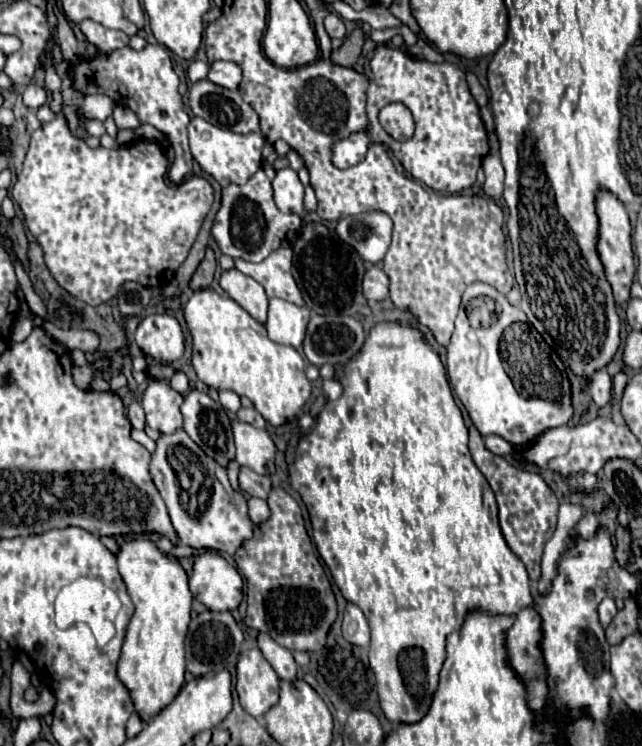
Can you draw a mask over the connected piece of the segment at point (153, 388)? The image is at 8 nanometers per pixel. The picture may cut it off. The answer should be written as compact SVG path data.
M152 380L144 394L142 394L142 408L146 412L146 424L152 430L158 430L162 434L172 434L176 428L182 426L182 414L180 414L180 406L182 406L184 398L180 392L176 392L168 382L164 380Z

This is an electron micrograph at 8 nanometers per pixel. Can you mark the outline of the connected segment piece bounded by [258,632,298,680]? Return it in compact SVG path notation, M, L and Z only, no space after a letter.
M258 632L258 648L282 680L294 680L296 678L298 664L294 662L290 650L276 644L266 632Z

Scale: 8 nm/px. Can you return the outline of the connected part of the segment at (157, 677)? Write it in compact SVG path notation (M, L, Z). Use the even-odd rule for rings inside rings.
M122 538L118 540L118 548L118 570L136 606L126 630L118 678L130 688L134 708L142 720L150 720L176 698L184 684L184 638L190 624L192 594L188 590L188 574L180 560L162 552L154 540Z

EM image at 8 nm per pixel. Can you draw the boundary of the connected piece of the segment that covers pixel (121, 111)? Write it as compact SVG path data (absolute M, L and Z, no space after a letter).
M116 106L112 116L116 120L116 126L120 126L120 128L132 128L132 130L136 130L142 124L140 118L136 116L136 112L132 112L132 108L120 108L120 106Z

